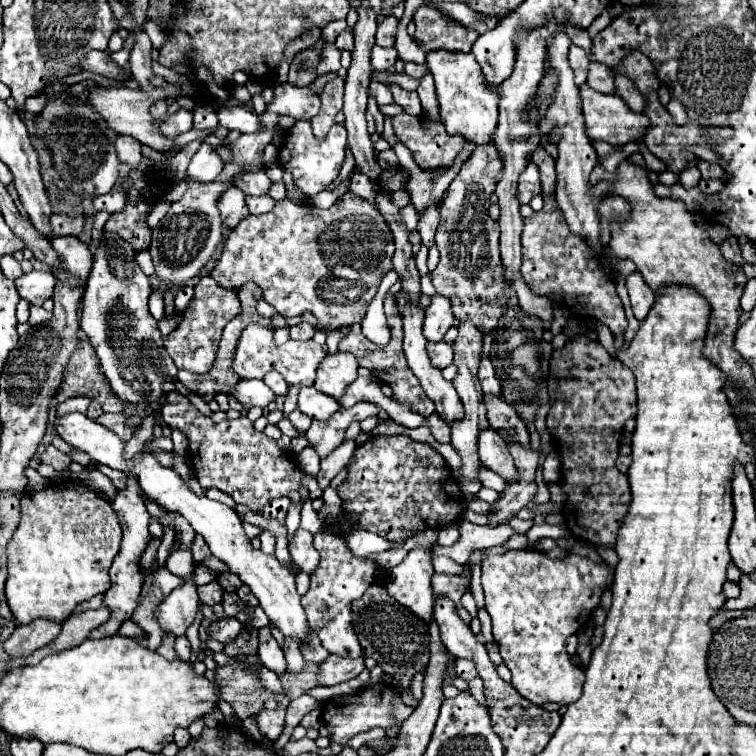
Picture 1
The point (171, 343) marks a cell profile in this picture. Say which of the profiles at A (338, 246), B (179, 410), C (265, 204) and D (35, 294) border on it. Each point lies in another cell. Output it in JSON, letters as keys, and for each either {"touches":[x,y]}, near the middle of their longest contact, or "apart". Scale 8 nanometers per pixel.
{"A":{"touches":[220,284]},"B":"apart","C":"apart","D":"apart"}

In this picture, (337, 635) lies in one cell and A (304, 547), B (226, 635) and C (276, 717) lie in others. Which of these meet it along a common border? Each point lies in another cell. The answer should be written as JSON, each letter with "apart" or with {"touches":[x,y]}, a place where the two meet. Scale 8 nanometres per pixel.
{"A":{"touches":[317,552]},"B":"apart","C":"apart"}

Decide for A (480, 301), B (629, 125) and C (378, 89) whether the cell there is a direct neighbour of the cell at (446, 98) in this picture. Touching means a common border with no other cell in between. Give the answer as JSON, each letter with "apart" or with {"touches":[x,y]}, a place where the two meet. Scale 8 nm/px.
{"A":{"touches":[486,144]},"B":"apart","C":"apart"}

